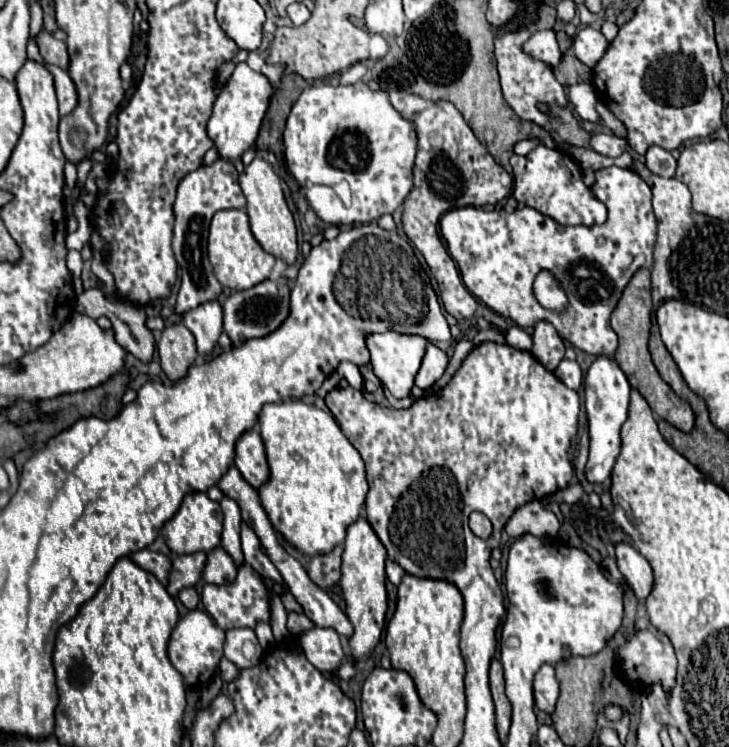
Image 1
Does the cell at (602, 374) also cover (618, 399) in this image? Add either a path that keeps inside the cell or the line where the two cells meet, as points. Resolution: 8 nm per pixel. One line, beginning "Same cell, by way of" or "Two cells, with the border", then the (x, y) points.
Same cell, by way of (608, 386)

